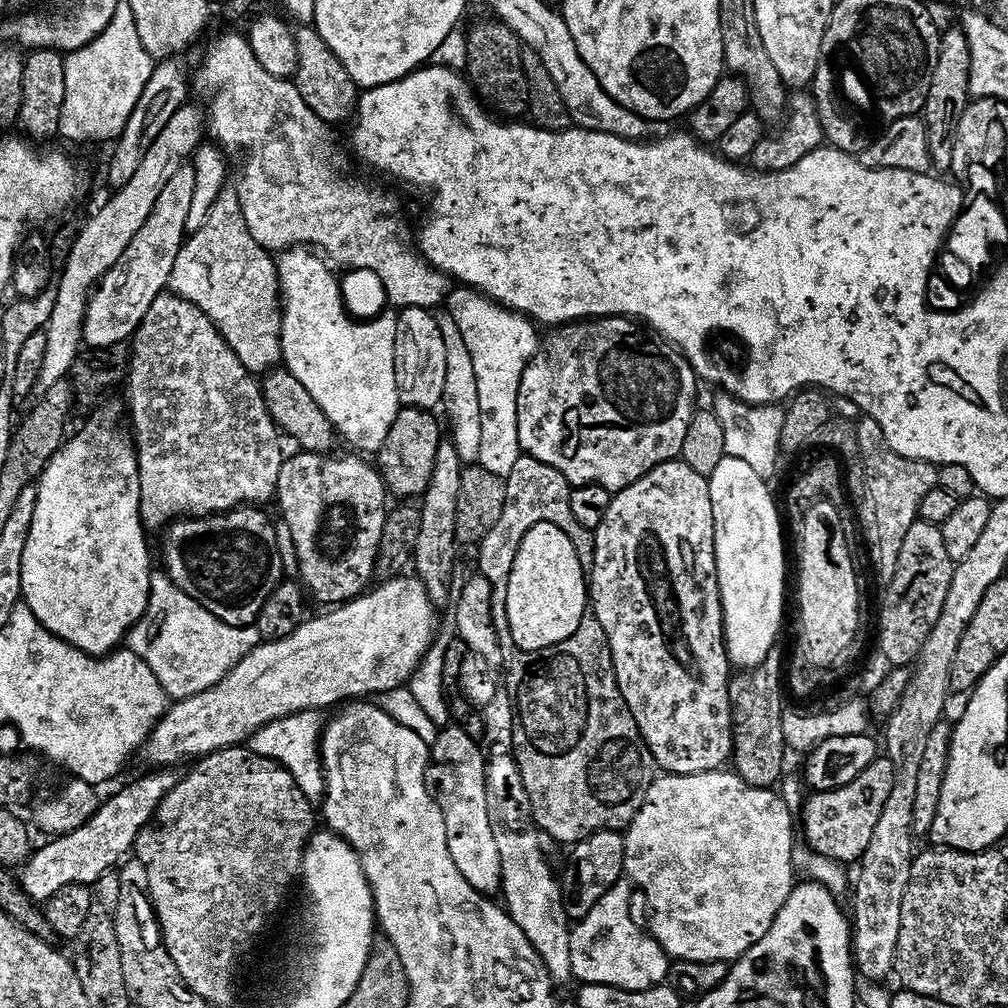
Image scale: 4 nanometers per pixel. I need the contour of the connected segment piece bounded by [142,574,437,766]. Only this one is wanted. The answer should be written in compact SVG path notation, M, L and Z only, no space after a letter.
M405 574L396 580L383 581L376 587L363 596L325 611L328 612L325 616L305 619L301 628L290 634L290 638L261 643L228 673L221 684L189 700L173 703L165 712L164 719L152 729L152 735L142 748L142 755L156 764L152 766L172 766L168 764L176 764L187 756L203 758L223 748L235 748L251 741L260 728L276 720L300 712L325 710L357 698L372 698L375 692L387 694L395 688L405 687L409 683L407 680L415 674L420 659L427 654L428 647L433 647L432 627L436 624L437 609L428 597L426 586L415 575Z

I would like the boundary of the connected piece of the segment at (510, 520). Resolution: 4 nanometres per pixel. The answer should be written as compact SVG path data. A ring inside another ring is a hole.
M522 454L518 462L514 462L514 470L506 478L506 500L502 510L502 518L489 530L490 538L482 538L480 545L479 575L486 577L493 586L504 586L508 582L508 571L516 557L516 551L520 548L522 538L534 526L542 522L550 522L558 526L570 538L570 542L576 541L574 525L580 520L575 516L571 506L571 494L573 485L568 483L566 477L554 466L546 466L546 462L538 462L534 457ZM502 540L506 546L502 548Z

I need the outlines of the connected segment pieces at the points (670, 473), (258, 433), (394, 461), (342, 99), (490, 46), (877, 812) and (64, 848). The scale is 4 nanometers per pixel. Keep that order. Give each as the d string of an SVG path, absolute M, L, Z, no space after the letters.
M680 460L658 466L646 474L634 486L615 493L611 497L604 516L594 528L596 553L590 569L590 608L596 611L596 620L608 639L612 651L610 663L616 671L620 696L626 702L646 746L654 754L657 765L673 776L693 776L703 772L719 772L732 759L732 703L728 697L728 686L734 675L733 665L728 659L728 645L724 639L724 609L715 597L720 591L716 577L716 531L714 530L714 502L710 498L709 477L690 470Z
M165 294L156 299L154 306L150 306L150 314L146 314L146 318L141 322L140 329L136 332L130 347L132 350L132 367L128 373L126 389L128 388L128 400L132 403L132 428L136 431L136 436L134 435L134 447L137 456L140 457L140 518L144 521L145 525L147 525L149 529L160 527L163 529L170 521L173 521L175 518L183 517L185 514L219 514L221 512L233 511L241 507L243 504L248 506L260 506L263 505L263 500L273 499L273 497L276 496L276 487L278 486L280 471L282 470L282 466L286 459L286 451L284 452L283 446L280 445L280 440L282 441L282 433L280 429L277 428L276 423L272 421L272 415L268 413L268 407L264 401L264 394L261 385L258 383L257 377L253 375L253 373L248 372L246 366L242 366L242 362L238 362L234 350L230 350L230 346L222 338L222 334L216 329L216 325L213 324L212 319L210 319L202 309L195 308L190 301L183 300L181 296Z
M401 407L394 426L390 426L390 434L386 434L386 442L378 453L378 471L384 477L385 488L393 497L420 498L430 486L434 458L438 456L438 446L442 439L440 424L432 416L435 415L423 408Z
M300 26L295 29L296 45L298 46L298 70L294 77L294 83L298 94L314 110L314 114L323 123L329 126L337 126L344 119L351 117L358 107L358 89L354 78L342 66L342 62L326 46L326 42L320 37L319 32L312 26Z
M491 19L474 25L468 32L468 72L466 71L466 76L473 89L497 113L505 112L505 114L500 114L505 117L512 116L508 118L520 118L527 113L528 99L532 93L528 75L524 69L526 49L514 30L501 24L499 19Z
M877 758L848 785L812 794L804 808L804 836L807 847L841 866L855 865L866 854L870 837L882 818L882 809L894 800L896 768L891 759Z
M171 771L153 772L156 772L153 776L144 776L126 785L117 796L105 799L95 814L78 830L49 839L52 841L45 848L37 847L22 868L24 893L34 902L48 902L58 894L58 890L66 886L94 886L107 872L113 871L135 849L140 831L152 821L152 815L164 797L176 788L178 780L168 773Z

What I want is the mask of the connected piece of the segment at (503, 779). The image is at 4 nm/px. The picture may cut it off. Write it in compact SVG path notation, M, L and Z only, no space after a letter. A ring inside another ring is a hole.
M508 762L500 776L489 775L486 802L490 826L494 830L494 842L498 842L502 897L506 911L536 948L537 957L546 965L551 979L556 982L569 979L567 950L570 917L564 911L561 885L557 877L556 880L552 877L551 866L544 861L544 852L540 849L542 836L532 817L530 794L526 794L522 774L515 762Z

